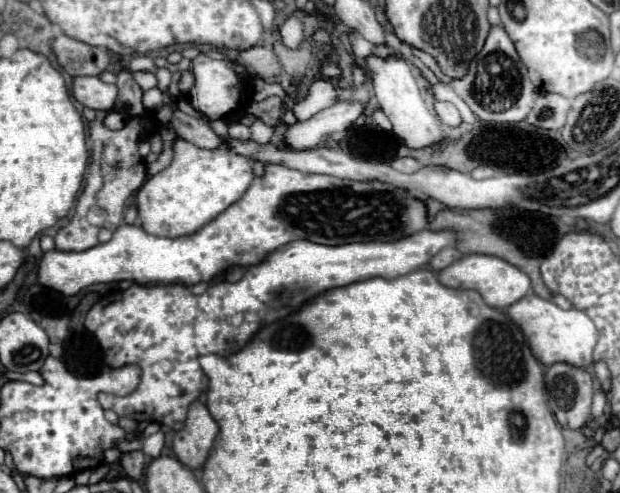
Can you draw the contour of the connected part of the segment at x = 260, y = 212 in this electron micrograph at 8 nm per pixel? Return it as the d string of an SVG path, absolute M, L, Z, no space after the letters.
M269 163L263 177L255 177L245 195L233 203L227 211L223 211L217 219L207 223L195 235L165 239L145 233L137 225L121 225L113 239L107 243L99 243L81 253L65 253L65 251L47 251L43 253L37 269L37 281L43 287L59 291L63 295L75 295L83 287L93 283L113 283L113 281L135 281L137 285L195 285L199 281L211 281L217 273L235 267L235 265L253 265L265 259L269 251L293 241L293 239L309 239L313 243L325 245L341 245L355 241L397 241L409 237L427 227L425 219L425 203L421 199L409 195L407 191L399 191L389 185L349 185L347 179L337 179L329 175L305 175L301 171L289 169L279 163Z

